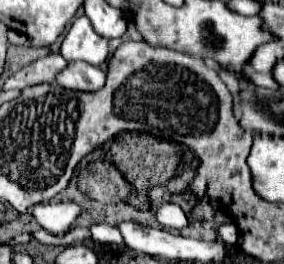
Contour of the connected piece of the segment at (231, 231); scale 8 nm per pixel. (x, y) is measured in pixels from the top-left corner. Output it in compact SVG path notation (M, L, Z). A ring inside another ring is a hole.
M223 224L219 228L219 236L223 238L223 242L227 242L231 246L237 246L241 242L241 234L239 234L239 230L237 230L235 224Z

